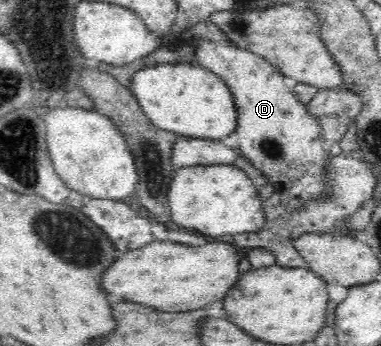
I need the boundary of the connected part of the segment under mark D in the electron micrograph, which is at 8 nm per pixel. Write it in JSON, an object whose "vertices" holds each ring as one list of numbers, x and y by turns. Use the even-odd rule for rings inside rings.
{"vertices":[[208,19,189,27,181,40,195,40,197,42,197,60,202,68,216,73,230,87,233,92,237,113,237,137,240,153,252,166,262,174,262,177,274,187,278,193,281,205,293,213,303,209,309,203,331,199,331,178,329,178,329,165,331,165,331,151,325,147,323,128,319,119,313,116,308,107,300,103,292,92,290,81,281,75,270,63,249,50,239,48,231,42,214,23]]}

